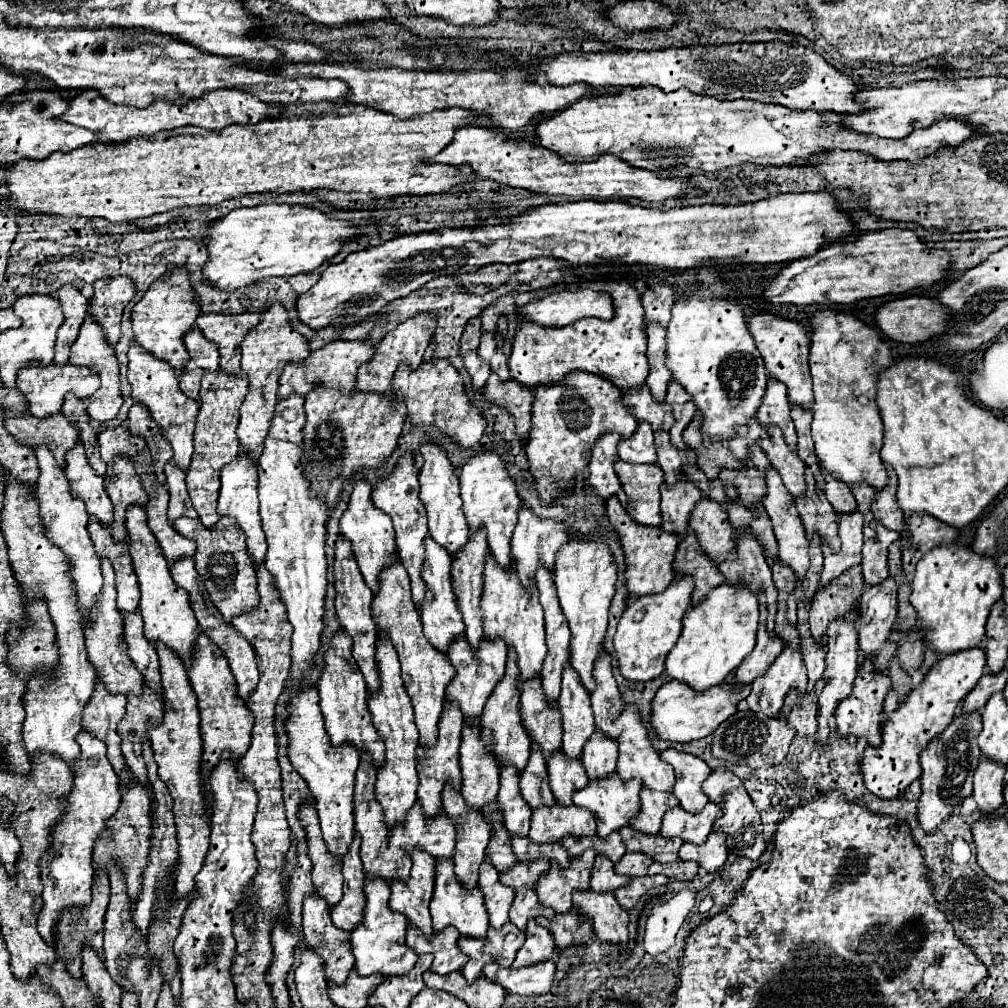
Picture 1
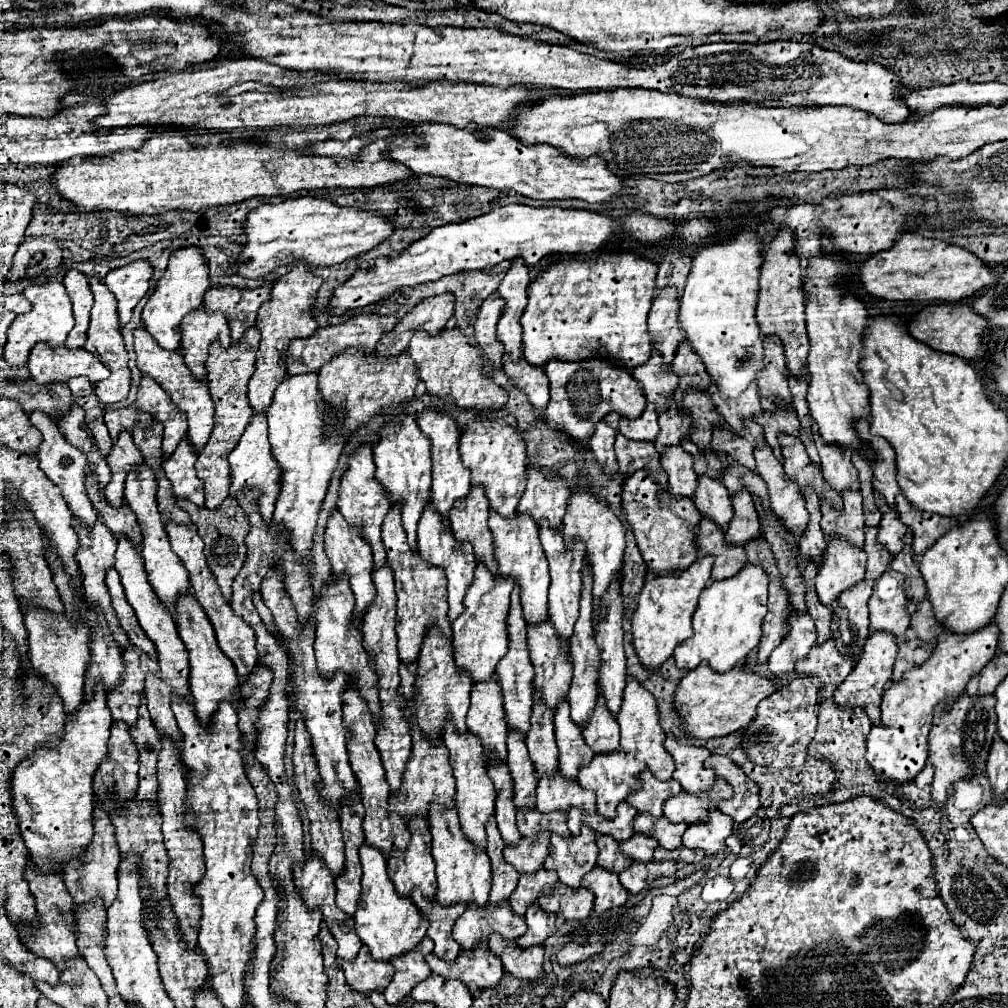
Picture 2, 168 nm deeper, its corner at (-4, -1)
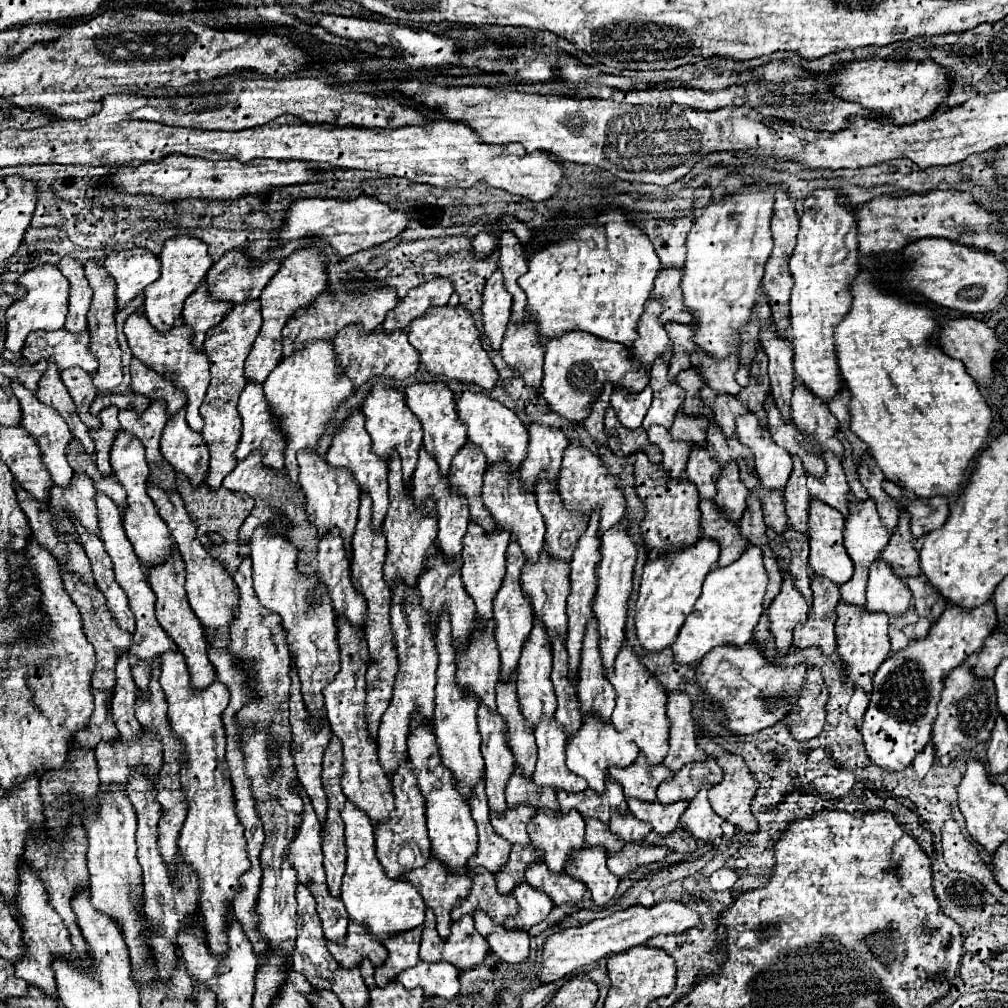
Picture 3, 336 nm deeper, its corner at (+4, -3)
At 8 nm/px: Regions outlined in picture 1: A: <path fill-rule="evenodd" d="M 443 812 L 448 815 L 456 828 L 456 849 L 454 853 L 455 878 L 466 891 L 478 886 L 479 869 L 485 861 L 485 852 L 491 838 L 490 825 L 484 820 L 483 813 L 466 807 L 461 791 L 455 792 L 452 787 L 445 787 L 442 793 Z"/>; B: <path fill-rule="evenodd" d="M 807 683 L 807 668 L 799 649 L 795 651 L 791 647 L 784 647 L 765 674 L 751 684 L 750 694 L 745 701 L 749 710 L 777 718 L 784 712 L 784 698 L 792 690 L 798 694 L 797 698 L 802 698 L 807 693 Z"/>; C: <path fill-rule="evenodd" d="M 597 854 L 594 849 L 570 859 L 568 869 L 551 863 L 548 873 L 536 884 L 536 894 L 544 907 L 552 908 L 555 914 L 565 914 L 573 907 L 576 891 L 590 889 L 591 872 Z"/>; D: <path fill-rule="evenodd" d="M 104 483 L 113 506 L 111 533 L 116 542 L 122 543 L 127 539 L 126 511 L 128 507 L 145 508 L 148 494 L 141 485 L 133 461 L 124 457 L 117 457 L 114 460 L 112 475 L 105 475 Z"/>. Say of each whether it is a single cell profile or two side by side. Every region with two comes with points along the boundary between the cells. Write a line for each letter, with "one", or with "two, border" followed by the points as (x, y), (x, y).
A: one
B: one
C: one
D: one

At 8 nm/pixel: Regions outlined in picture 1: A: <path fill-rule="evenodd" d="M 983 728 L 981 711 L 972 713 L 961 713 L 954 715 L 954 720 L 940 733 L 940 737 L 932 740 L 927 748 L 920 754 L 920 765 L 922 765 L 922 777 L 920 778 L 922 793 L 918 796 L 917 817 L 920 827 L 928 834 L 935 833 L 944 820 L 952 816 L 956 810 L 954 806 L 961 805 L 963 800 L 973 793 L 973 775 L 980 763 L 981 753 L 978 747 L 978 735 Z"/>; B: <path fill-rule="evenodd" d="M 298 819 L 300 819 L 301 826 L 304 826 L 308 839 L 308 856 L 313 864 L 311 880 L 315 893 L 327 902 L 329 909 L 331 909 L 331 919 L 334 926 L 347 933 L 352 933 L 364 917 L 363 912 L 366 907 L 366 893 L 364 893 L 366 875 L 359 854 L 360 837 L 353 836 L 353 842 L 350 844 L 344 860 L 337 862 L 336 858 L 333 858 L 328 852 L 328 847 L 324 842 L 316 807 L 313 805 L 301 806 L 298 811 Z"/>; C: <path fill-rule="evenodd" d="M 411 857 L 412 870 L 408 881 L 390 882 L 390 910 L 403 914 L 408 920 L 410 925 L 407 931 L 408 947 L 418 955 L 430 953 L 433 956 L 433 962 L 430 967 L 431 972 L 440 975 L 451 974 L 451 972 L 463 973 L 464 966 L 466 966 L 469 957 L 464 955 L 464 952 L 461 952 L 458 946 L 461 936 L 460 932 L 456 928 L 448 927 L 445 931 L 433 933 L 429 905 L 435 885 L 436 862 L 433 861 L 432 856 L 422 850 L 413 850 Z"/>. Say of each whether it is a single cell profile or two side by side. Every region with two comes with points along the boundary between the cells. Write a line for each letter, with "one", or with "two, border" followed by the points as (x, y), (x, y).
A: one
B: two, border (341, 862), (342, 897), (331, 909)
C: two, border (410, 926), (414, 925), (426, 938), (432, 932)

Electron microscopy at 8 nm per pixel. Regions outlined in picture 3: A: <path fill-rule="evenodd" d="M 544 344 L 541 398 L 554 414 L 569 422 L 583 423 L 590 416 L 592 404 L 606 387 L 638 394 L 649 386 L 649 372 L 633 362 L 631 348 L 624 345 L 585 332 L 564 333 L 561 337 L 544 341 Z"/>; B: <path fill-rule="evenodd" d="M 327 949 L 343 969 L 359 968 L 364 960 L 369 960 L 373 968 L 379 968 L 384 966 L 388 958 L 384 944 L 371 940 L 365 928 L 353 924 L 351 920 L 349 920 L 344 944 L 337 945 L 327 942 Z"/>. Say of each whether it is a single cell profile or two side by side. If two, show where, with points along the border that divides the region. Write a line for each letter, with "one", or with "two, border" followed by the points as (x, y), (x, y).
A: one
B: one

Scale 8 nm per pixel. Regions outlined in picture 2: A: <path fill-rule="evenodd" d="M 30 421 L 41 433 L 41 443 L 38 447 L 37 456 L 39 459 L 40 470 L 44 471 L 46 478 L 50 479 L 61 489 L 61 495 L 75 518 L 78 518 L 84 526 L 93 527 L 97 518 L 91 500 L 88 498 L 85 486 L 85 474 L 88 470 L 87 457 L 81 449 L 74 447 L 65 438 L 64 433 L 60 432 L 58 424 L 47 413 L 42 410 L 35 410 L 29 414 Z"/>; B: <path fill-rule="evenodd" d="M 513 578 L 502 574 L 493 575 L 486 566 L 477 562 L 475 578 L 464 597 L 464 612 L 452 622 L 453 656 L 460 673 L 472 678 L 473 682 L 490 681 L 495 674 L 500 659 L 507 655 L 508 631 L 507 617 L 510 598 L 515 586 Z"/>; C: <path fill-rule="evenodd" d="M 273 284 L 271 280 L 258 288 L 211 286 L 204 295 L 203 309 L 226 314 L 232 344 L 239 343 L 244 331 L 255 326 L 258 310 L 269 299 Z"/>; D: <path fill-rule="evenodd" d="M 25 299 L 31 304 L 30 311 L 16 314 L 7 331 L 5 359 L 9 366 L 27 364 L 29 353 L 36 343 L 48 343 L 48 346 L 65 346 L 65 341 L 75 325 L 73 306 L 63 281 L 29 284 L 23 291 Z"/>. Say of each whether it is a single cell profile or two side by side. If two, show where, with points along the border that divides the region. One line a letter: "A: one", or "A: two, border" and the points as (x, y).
A: one
B: one
C: one
D: one

